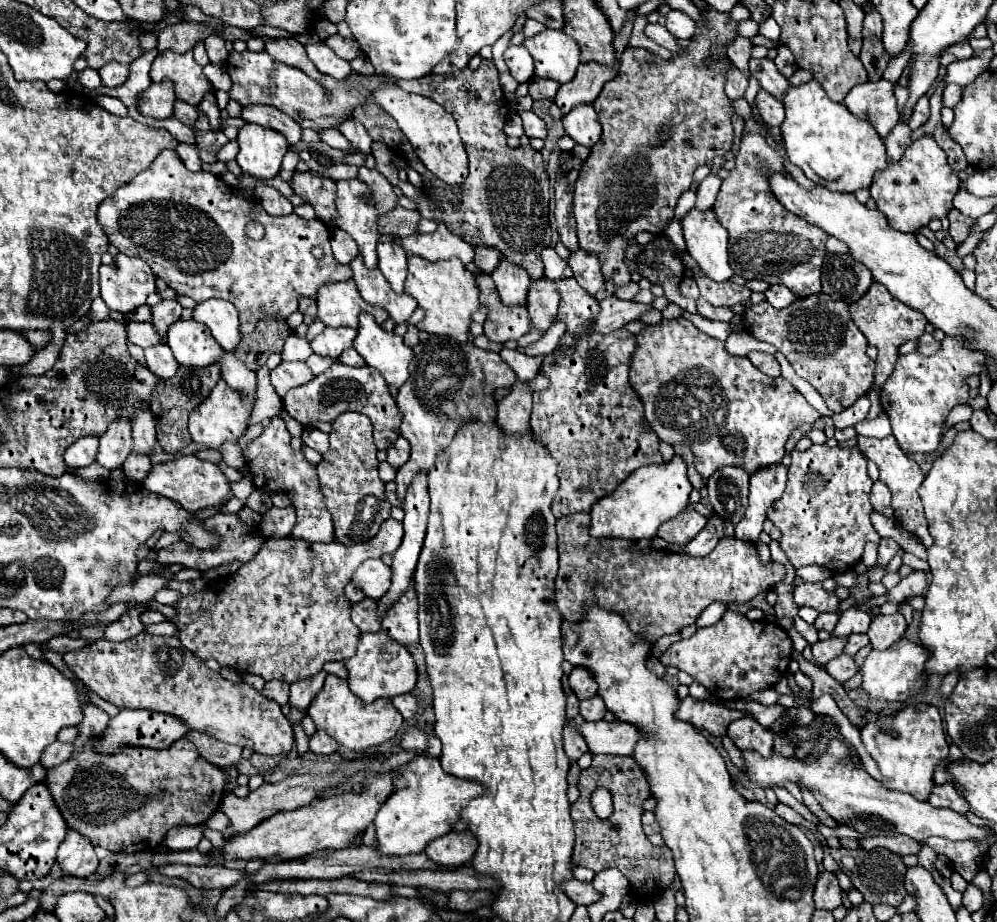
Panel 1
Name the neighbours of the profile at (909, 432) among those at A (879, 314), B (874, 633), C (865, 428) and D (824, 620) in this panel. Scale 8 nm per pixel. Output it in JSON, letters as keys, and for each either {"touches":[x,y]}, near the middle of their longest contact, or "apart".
{"A":{"touches":[892,371]},"B":"apart","C":{"touches":[889,422]},"D":"apart"}

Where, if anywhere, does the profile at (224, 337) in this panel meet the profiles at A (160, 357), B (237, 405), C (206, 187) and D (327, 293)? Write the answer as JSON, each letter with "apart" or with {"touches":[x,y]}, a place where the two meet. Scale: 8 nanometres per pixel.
{"A":"apart","B":"apart","C":{"touches":[232,304]},"D":"apart"}

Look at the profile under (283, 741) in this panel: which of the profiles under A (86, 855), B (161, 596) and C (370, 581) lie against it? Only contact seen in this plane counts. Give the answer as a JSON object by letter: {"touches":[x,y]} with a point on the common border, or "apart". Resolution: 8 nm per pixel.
{"A":"apart","B":"apart","C":"apart"}

